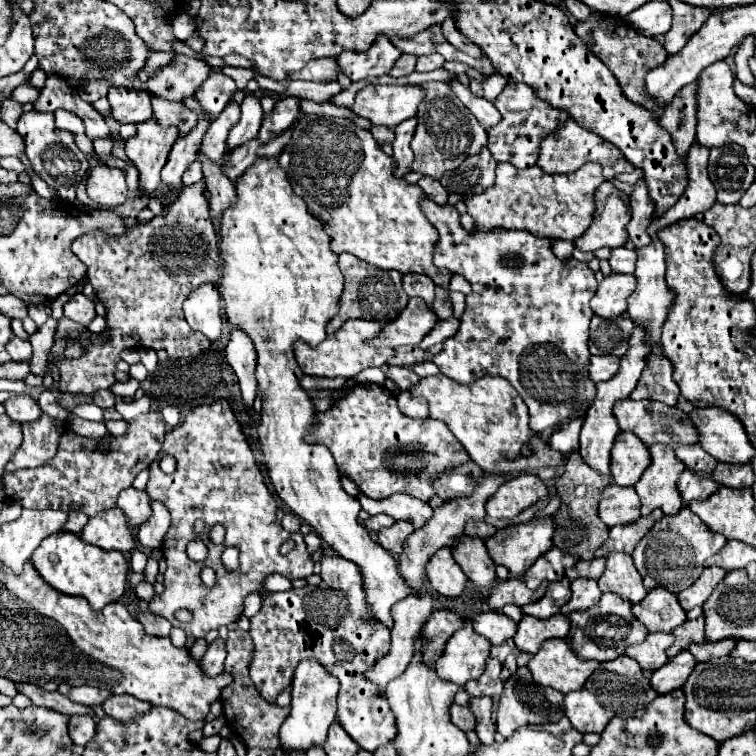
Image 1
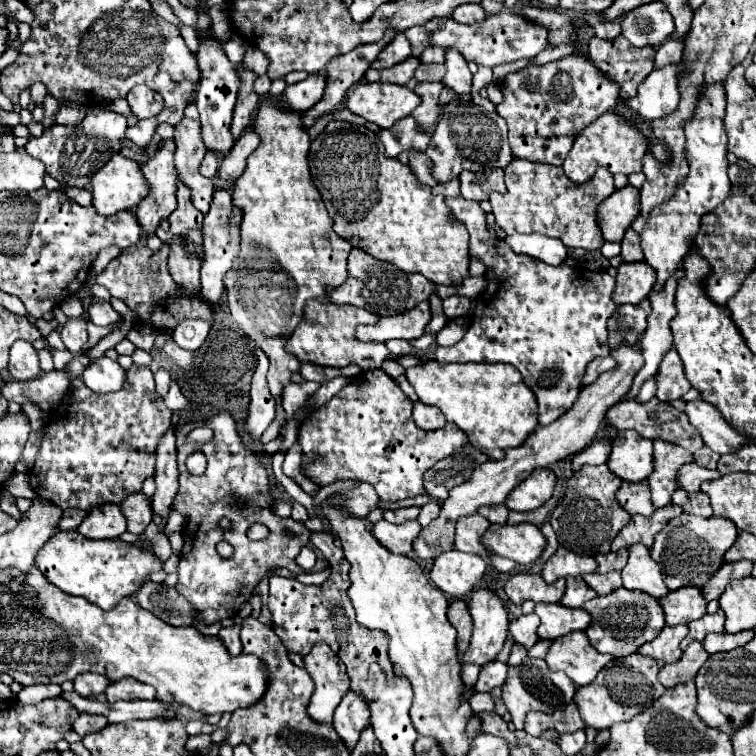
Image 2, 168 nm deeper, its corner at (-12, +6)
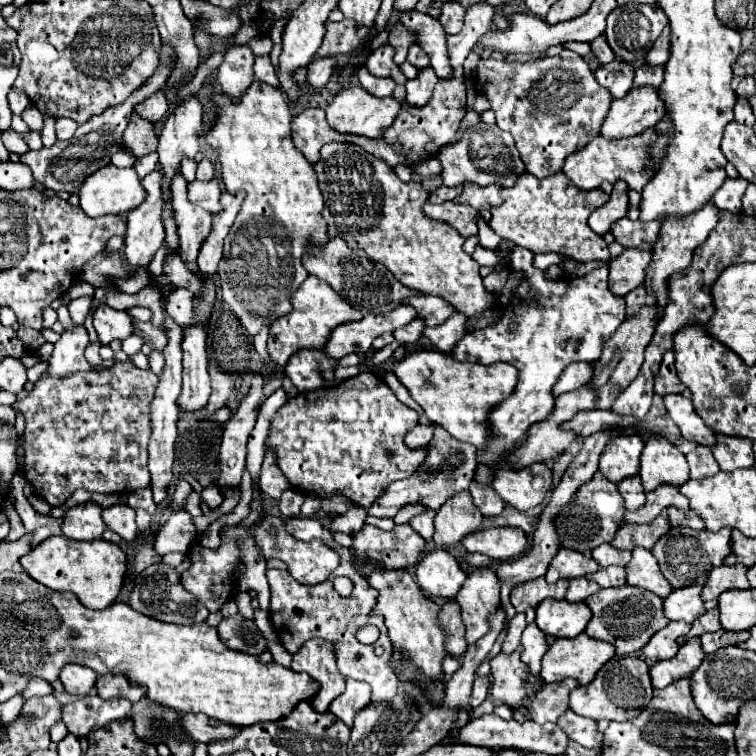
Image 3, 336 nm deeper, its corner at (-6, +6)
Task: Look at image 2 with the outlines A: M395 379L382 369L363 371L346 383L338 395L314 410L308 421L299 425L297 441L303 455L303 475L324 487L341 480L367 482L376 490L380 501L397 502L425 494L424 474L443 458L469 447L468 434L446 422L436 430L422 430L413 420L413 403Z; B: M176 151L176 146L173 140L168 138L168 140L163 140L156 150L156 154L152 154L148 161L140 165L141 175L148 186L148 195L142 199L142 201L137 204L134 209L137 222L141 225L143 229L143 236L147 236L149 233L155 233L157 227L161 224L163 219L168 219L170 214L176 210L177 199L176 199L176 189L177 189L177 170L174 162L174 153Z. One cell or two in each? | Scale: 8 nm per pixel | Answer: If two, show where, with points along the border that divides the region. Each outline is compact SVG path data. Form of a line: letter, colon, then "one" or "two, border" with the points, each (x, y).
A: one
B: one

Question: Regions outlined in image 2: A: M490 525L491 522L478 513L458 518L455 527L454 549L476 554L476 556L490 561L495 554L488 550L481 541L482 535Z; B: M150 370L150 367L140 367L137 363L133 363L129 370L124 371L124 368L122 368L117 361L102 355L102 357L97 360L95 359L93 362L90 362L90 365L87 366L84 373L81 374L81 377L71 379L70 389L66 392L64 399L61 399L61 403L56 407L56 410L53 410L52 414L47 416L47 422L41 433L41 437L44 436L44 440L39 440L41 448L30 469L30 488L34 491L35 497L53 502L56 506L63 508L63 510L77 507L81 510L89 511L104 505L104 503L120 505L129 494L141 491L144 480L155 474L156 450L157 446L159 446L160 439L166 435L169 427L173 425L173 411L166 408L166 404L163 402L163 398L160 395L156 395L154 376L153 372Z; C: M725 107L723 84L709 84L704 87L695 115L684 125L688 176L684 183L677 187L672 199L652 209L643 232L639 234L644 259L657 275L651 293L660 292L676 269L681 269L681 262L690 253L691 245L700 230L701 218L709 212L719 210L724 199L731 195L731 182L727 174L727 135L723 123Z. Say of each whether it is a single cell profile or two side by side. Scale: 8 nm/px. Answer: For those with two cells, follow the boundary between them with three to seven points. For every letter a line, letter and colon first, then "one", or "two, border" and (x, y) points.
A: one
B: two, border (125, 371), (123, 385), (116, 391), (102, 394), (88, 387), (81, 377)
C: one

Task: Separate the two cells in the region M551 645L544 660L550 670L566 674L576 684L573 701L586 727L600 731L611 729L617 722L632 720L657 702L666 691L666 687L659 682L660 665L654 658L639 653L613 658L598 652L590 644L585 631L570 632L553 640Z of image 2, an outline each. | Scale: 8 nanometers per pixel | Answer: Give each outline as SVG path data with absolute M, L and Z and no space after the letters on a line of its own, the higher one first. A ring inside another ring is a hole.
M585 631L570 632L553 640L544 658L553 672L566 674L577 687L594 681L613 656L598 652L586 637Z
M639 653L615 657L598 672L594 681L577 687L573 701L586 727L592 727L596 731L611 729L617 722L632 720L657 702L666 691L658 679L659 667L654 658Z

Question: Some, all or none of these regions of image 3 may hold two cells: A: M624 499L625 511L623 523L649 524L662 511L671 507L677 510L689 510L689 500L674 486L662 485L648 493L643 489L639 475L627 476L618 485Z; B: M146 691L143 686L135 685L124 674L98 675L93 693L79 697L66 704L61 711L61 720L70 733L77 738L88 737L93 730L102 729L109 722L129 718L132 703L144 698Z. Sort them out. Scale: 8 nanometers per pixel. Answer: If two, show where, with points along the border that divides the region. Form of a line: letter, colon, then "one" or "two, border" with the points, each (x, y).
A: two, border (646, 493), (645, 501), (639, 509), (625, 510)
B: two, border (94, 691), (105, 700), (125, 698), (131, 703)

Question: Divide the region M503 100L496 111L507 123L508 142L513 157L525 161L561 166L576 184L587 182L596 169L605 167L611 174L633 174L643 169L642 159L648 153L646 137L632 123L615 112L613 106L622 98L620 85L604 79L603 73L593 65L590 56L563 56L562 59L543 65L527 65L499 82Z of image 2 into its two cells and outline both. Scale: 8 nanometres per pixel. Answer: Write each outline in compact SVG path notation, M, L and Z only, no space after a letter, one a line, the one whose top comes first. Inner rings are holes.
M563 56L543 65L527 65L499 82L503 100L496 111L507 123L513 157L554 166L564 163L575 137L587 124L613 109L622 98L620 85L604 79L590 56Z
M611 109L578 133L561 168L569 181L576 184L587 182L599 167L605 167L613 175L621 173L629 176L643 169L642 159L647 153L648 144L643 133Z

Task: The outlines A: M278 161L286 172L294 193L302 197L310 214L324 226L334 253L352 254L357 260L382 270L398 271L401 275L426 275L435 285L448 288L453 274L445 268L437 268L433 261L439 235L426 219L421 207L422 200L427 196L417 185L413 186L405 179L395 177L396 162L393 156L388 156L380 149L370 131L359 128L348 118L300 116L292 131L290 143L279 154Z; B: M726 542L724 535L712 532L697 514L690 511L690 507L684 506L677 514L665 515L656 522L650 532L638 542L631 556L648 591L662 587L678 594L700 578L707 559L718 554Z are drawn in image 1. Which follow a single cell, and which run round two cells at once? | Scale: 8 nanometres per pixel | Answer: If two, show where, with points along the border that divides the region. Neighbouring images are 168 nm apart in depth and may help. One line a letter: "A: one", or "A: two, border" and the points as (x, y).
A: one
B: one

